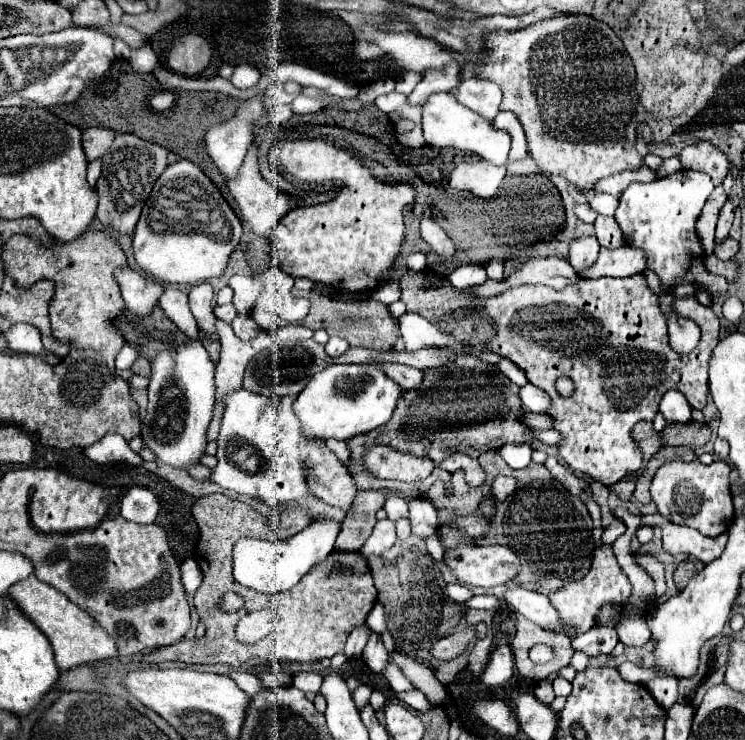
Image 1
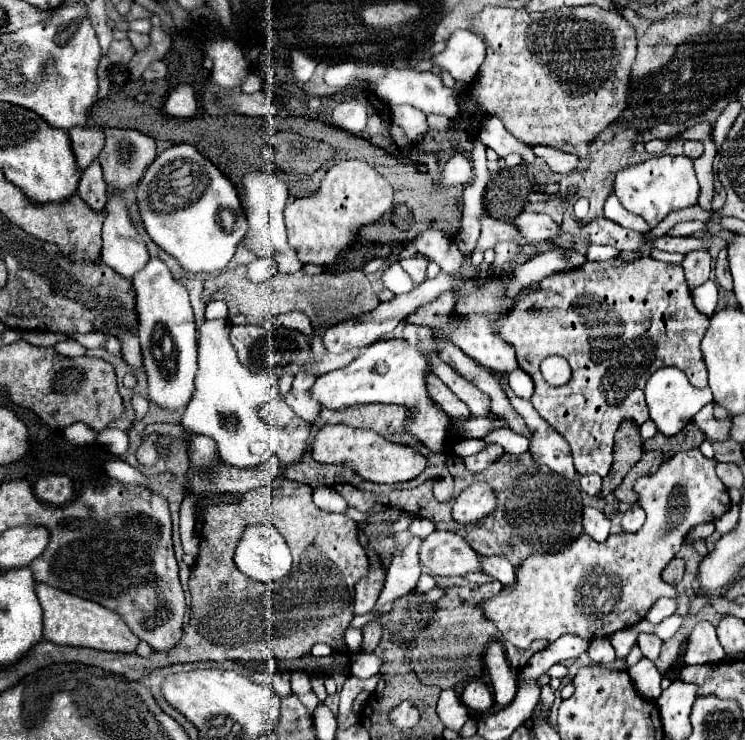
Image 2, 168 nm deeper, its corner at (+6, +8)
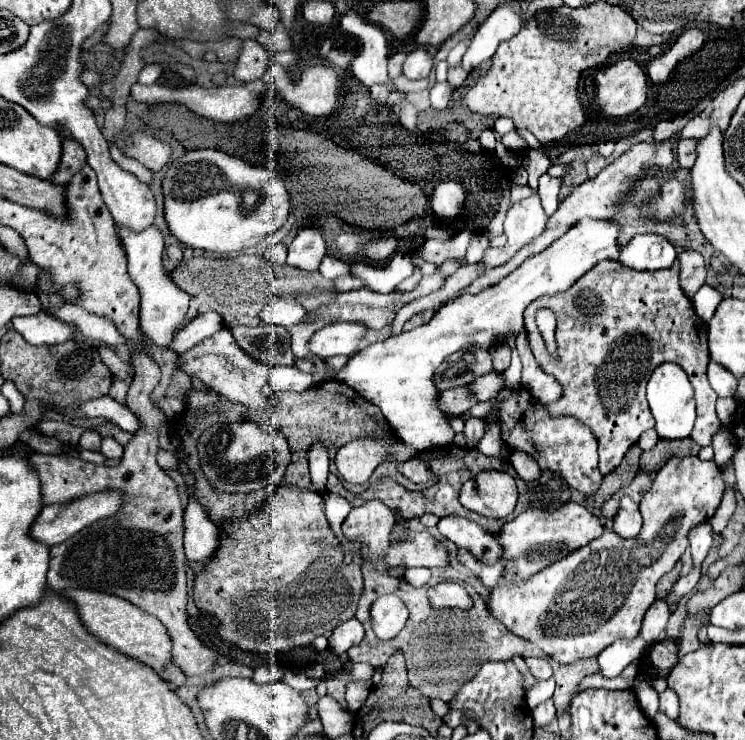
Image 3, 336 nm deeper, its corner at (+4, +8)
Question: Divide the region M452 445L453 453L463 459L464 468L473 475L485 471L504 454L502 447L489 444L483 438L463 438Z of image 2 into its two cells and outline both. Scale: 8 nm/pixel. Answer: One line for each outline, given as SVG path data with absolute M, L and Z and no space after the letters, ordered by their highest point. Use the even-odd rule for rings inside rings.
M463 438L452 445L453 453L460 456L461 459L465 459L465 457L470 457L478 452L485 451L485 449L490 448L492 444L485 442L483 438Z
M491 445L490 448L486 448L485 451L478 452L477 454L465 457L463 459L464 468L473 475L479 474L485 471L498 457L503 456L504 450L498 445Z

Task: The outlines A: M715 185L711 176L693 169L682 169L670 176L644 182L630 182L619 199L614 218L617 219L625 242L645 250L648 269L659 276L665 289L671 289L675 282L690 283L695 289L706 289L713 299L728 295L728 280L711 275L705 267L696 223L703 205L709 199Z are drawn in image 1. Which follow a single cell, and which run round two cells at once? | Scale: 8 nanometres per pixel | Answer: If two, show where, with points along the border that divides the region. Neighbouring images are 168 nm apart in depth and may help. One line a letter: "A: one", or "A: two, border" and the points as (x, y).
A: one

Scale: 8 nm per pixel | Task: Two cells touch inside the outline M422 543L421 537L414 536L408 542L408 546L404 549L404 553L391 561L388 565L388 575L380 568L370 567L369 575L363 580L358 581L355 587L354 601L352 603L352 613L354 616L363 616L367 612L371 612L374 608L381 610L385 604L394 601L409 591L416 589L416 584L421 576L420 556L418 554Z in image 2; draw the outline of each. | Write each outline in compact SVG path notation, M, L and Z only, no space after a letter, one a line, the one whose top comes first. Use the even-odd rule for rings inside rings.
M414 536L408 542L404 553L389 563L384 587L373 608L381 610L385 604L416 589L416 584L422 573L420 556L418 554L421 543L422 538Z
M370 567L369 575L358 581L355 587L354 601L352 603L352 613L354 616L363 616L373 610L376 600L382 592L386 575L380 568Z

